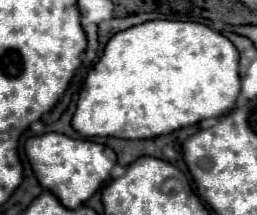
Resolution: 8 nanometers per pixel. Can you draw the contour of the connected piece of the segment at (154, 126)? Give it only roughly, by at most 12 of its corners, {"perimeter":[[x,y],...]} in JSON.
{"perimeter":[[194,21],[116,33],[72,117],[150,139],[228,113],[238,49]]}

